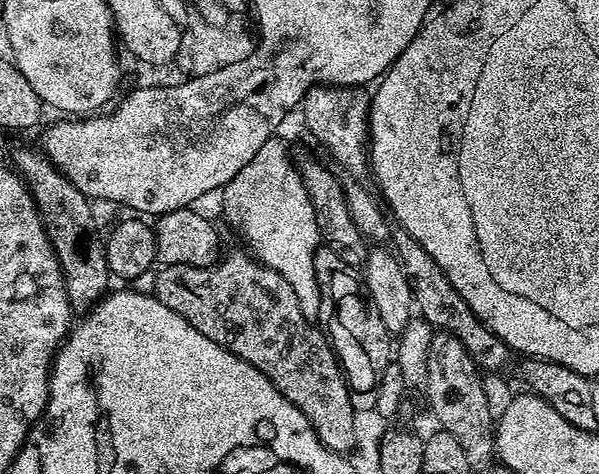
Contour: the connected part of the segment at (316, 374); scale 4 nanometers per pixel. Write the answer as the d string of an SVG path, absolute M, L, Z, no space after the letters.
M247 251L244 252L221 255L208 268L181 264L163 265L159 269L161 272L155 273L154 294L158 302L162 302L162 306L170 306L174 314L182 314L182 318L186 318L186 322L190 322L194 330L206 334L210 342L218 342L218 346L238 354L238 358L262 370L262 374L266 374L266 378L274 382L276 389L290 402L294 402L294 406L298 406L302 414L306 414L318 438L327 448L341 454L351 453L355 446L353 423L356 409L352 406L352 392L348 389L348 380L340 369L340 359L336 357L331 340L315 323L312 325L304 317L305 305L294 286L290 286L290 282L286 282L282 274L260 263Z

